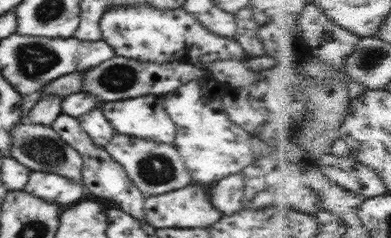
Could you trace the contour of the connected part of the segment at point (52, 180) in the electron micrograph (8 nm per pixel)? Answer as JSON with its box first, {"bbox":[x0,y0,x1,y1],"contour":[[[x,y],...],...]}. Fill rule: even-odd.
{"bbox":[23,171,87,206],"contour":[[[33,171],[30,173],[29,181],[27,181],[27,185],[23,190],[47,202],[63,206],[82,201],[81,197],[87,195],[84,184],[73,182],[65,176]]]}

